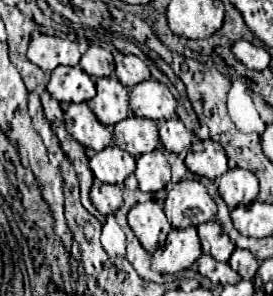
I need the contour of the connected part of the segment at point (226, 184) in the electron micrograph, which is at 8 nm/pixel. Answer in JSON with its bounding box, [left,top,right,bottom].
[219,168,257,210]

